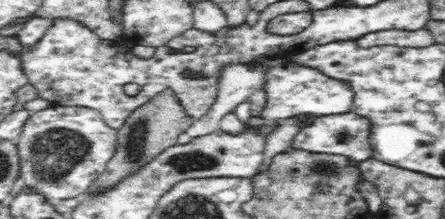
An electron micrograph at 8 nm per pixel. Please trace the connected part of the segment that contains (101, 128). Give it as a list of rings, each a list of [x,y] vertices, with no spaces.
[[[52,106],[32,112],[22,125],[16,143],[20,192],[32,192],[45,203],[54,199],[82,198],[105,170],[118,145],[117,130],[106,125],[93,109],[76,106]]]

